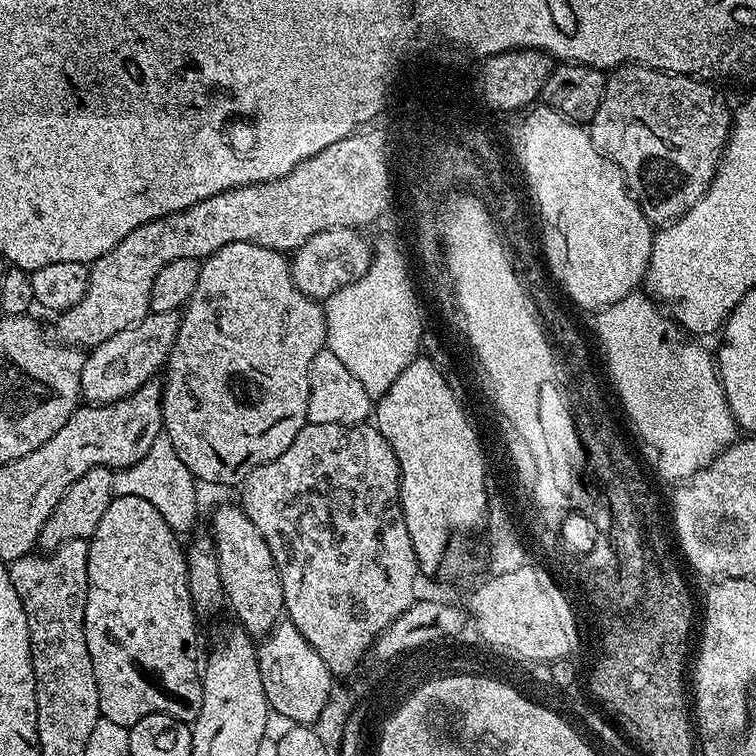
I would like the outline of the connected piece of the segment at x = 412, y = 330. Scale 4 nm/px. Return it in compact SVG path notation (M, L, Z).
M380 236L374 240L372 261L366 274L362 274L362 278L358 278L353 284L342 286L342 290L330 294L330 298L322 304L326 318L327 351L333 352L341 360L342 366L346 366L346 370L350 370L350 374L354 374L354 378L362 382L362 390L366 390L366 394L373 398L384 396L386 390L392 388L398 374L402 374L402 370L406 370L406 366L410 366L410 362L417 359L421 351L420 339L426 323L420 313L421 297L418 295L417 285L416 288L412 285L412 276L408 273L408 262L410 263L409 257L400 253L399 246L390 237Z

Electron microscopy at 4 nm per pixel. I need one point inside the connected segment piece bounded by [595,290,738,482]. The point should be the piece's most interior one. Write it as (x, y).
(671, 389)

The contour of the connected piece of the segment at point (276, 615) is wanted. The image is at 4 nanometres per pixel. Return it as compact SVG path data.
M232 502L222 505L213 514L210 539L216 546L224 599L236 615L235 623L253 638L267 636L280 623L285 610L282 578L278 574L274 554L270 554L270 546L266 546L266 538L262 538L258 526L246 518L239 503Z

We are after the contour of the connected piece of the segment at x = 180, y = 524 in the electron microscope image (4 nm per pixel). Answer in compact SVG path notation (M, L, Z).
M161 434L141 460L115 473L112 490L116 496L133 496L150 502L150 506L154 506L154 510L171 523L173 532L183 534L196 524L196 487L196 477L186 462L178 458L178 450L174 450L170 438Z

